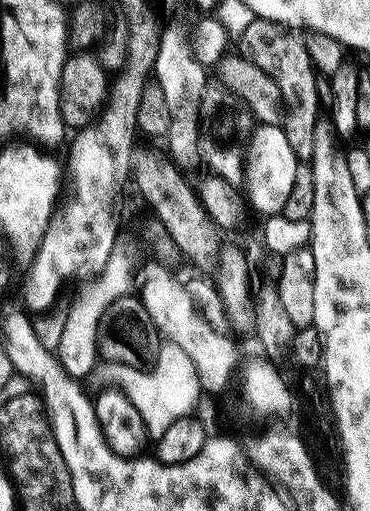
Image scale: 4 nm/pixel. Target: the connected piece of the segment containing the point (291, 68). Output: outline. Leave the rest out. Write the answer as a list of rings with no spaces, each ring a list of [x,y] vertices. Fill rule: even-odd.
[[[254,17],[251,27],[243,31],[239,38],[240,52],[259,71],[267,71],[281,92],[281,102],[285,107],[283,128],[287,135],[287,143],[291,143],[291,151],[295,151],[298,162],[309,163],[314,150],[315,127],[319,120],[317,112],[321,109],[321,93],[317,90],[319,74],[314,69],[311,55],[308,54],[306,38],[300,32],[288,29],[274,21],[262,17]]]

